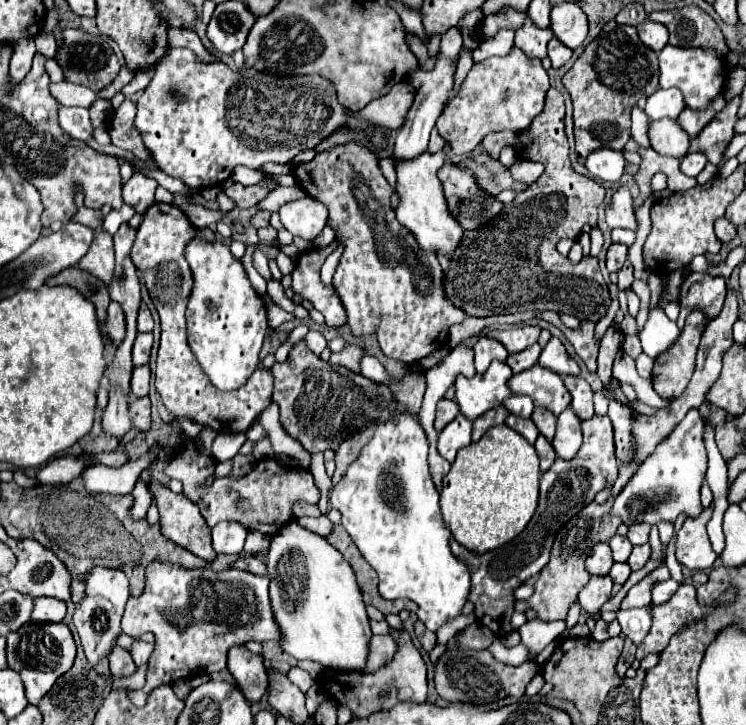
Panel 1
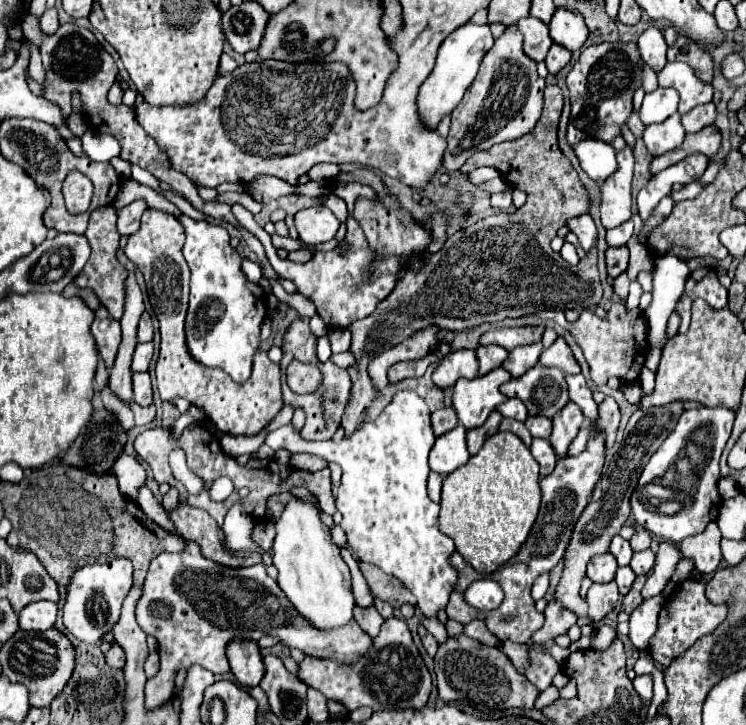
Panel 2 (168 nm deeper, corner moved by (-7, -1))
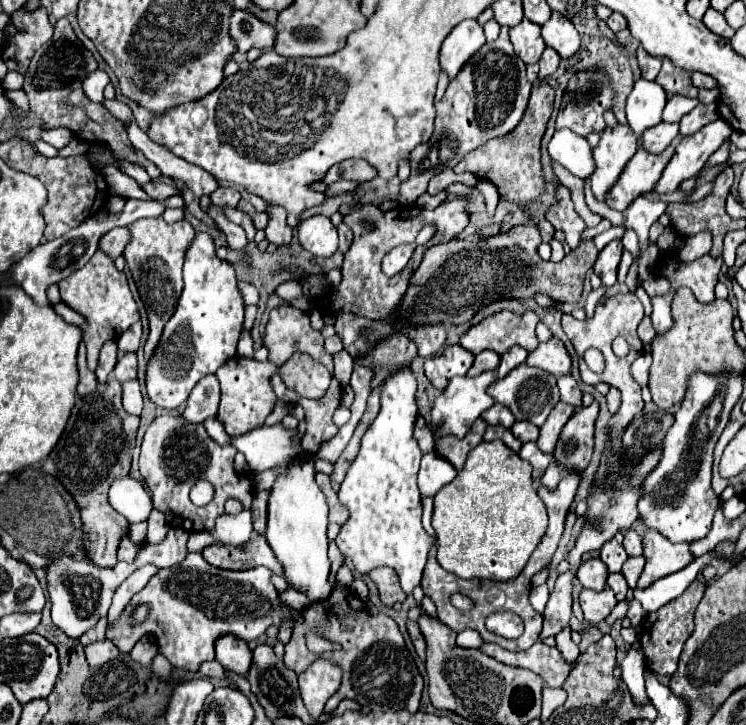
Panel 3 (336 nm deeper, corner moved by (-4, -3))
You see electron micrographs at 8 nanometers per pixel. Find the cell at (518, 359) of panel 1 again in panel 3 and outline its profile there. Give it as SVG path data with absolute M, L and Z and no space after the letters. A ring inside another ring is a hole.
M519 346L509 348L509 350L501 356L501 364L499 364L499 368L497 368L497 378L507 376L513 368L517 368L519 364L523 364L525 358L527 358L527 354L529 354L529 352L527 352L525 348L519 348Z

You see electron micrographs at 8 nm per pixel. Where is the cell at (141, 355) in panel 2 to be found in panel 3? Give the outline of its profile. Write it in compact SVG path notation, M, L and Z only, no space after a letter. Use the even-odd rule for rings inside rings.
M133 352L119 356L113 374L119 382L127 382L127 380L137 378L137 356Z

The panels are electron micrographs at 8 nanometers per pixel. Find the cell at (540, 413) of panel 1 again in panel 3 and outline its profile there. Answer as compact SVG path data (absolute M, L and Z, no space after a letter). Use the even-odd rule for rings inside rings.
M515 422L515 424L511 426L511 432L513 432L515 438L521 440L521 442L533 442L533 440L537 440L537 436L539 436L539 428L537 428L535 424L531 424L531 422Z

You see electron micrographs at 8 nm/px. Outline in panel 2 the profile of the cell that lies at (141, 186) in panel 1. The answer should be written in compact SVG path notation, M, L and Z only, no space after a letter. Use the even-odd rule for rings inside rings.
M134 200L128 206L124 206L118 212L118 232L128 234L128 236L134 234L138 230L138 226L140 226L140 218L142 218L146 208L148 208L146 200Z

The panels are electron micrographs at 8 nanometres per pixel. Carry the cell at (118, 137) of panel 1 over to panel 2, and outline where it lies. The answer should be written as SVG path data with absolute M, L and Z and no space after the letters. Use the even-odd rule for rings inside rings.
M26 14L26 18L22 20L22 32L28 40L32 40L40 54L42 54L42 62L44 68L48 72L46 82L44 82L44 98L48 98L50 102L56 102L62 108L70 108L70 96L72 92L80 92L82 96L82 106L84 106L84 114L90 128L96 132L108 132L112 136L118 138L122 152L120 156L124 160L130 160L132 164L138 164L140 168L148 170L150 174L154 174L160 182L168 184L174 192L178 192L180 196L184 196L196 210L204 208L204 200L198 194L198 188L194 186L194 182L190 182L190 178L186 178L184 174L178 174L176 170L172 170L168 158L158 150L156 142L144 132L144 128L138 124L136 120L135 108L127 107L123 104L112 106L106 98L110 86L116 82L118 78L118 68L114 58L98 44L98 40L94 38L94 34L74 22L62 24L56 34L44 34L40 30L40 22L38 16L34 14Z

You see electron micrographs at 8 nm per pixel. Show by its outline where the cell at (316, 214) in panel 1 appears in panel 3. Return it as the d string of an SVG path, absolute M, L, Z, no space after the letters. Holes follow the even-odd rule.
M313 216L299 226L301 246L319 258L329 258L337 252L337 228L325 216Z

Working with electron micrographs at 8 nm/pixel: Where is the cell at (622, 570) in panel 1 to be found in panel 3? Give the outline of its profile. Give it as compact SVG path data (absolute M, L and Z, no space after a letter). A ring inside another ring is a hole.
M609 574L609 578L607 578L607 586L615 592L615 596L617 596L617 600L625 600L625 594L627 594L627 584L625 584L625 580L623 580L623 576L621 574Z

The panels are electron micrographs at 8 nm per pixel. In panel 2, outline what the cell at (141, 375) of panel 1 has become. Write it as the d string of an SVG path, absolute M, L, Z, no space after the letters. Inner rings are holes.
M138 372L132 376L134 378L134 402L140 406L152 404L152 386L150 386L150 374L148 372Z

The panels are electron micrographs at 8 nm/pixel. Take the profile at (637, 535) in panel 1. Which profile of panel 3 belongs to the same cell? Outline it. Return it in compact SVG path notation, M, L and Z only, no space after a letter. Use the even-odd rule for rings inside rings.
M627 530L625 532L625 540L623 540L623 548L629 556L639 556L643 552L643 546L641 546L641 536L635 532L635 530Z

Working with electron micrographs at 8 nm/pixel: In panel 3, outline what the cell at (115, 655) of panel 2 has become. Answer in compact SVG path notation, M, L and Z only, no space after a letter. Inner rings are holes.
M101 640L101 642L91 642L85 646L85 656L91 666L103 666L105 662L113 660L119 654L115 644L111 640Z

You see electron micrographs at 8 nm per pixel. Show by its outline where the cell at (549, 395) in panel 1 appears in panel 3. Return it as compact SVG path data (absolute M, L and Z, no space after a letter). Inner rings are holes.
M521 364L519 368L513 368L505 378L495 380L495 382L487 388L487 394L489 394L495 402L507 406L517 420L529 420L529 422L533 422L535 426L541 426L541 424L547 420L551 408L559 402L559 390L557 390L557 380L555 380L555 376L553 376L553 374L547 374L547 372L541 370L541 368L531 368L531 366L527 366L527 364Z

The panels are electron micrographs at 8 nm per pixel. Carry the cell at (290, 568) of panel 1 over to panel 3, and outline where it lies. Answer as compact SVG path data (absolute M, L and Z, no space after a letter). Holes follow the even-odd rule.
M283 424L275 426L259 426L245 436L237 436L231 440L231 444L245 454L245 460L251 470L263 472L263 470L273 470L277 468L277 478L271 486L269 494L269 508L267 508L267 530L265 538L277 556L277 560L285 568L285 578L289 584L297 586L303 590L303 594L309 598L309 602L325 600L331 594L331 584L327 582L329 578L329 558L327 558L327 502L321 492L321 488L315 482L315 464L313 458L303 450L301 442L295 440L297 430L287 430Z

